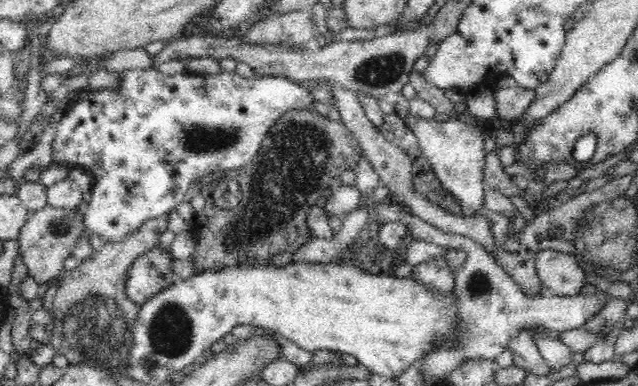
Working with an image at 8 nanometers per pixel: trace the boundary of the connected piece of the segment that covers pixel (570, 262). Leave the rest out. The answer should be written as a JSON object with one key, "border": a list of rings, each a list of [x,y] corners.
{"border":[[[553,249],[535,251],[535,269],[537,276],[543,286],[551,288],[552,293],[557,296],[579,295],[585,283],[585,270],[581,269],[579,259],[563,251]]]}

